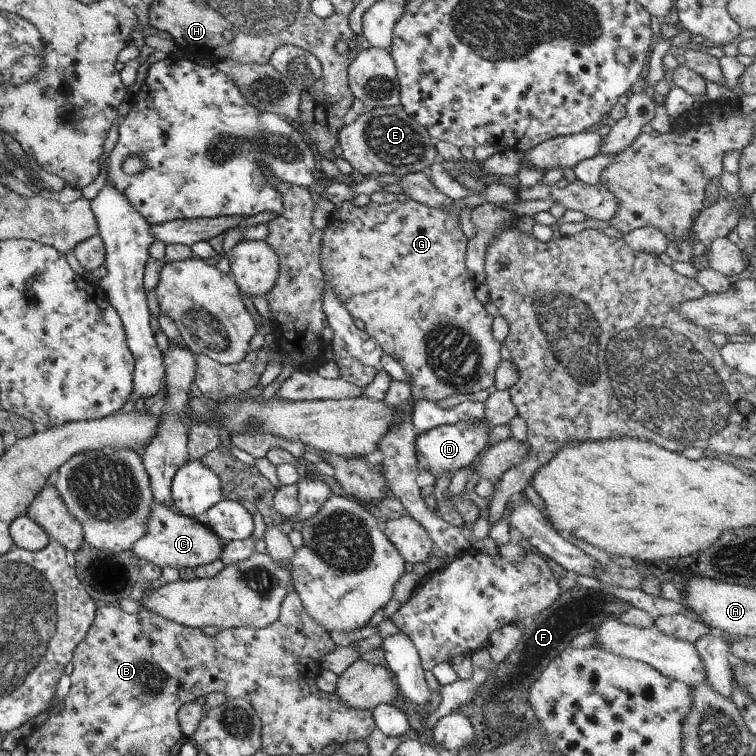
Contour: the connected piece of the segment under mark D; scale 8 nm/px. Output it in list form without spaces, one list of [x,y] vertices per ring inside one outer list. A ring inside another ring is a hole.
[[[483,419],[475,424],[473,422],[457,422],[457,424],[441,425],[418,434],[414,446],[417,466],[420,470],[429,472],[435,479],[445,472],[452,475],[454,472],[461,471],[473,462],[483,448],[486,448],[489,432],[487,422]]]

